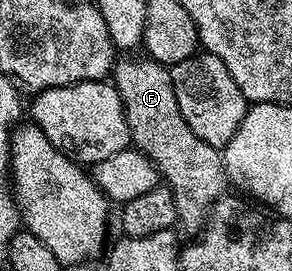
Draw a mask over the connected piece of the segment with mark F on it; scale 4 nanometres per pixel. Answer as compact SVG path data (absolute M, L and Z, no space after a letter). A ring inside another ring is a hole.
M120 58L113 64L110 73L111 83L115 84L118 94L124 103L124 113L128 129L132 135L131 143L160 171L163 183L174 194L174 204L178 206L178 221L186 222L193 220L197 226L203 225L207 221L212 205L225 195L229 187L228 172L224 168L224 157L221 149L210 146L210 142L202 142L194 130L182 118L182 114L176 105L174 98L174 82L171 71L156 60L143 58L143 60L128 60L132 58Z

